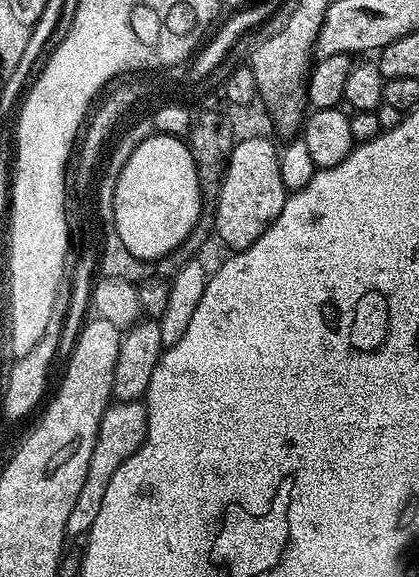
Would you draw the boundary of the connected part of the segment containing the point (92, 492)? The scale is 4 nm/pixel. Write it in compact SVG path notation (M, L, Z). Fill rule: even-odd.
M116 401L104 410L104 415L100 419L100 430L96 433L96 444L92 456L88 459L88 472L84 478L82 493L78 493L78 501L74 501L74 509L70 509L70 517L66 517L64 530L69 536L83 536L91 527L94 500L104 494L106 485L116 472L116 468L144 444L144 436L147 434L148 408L143 402Z

